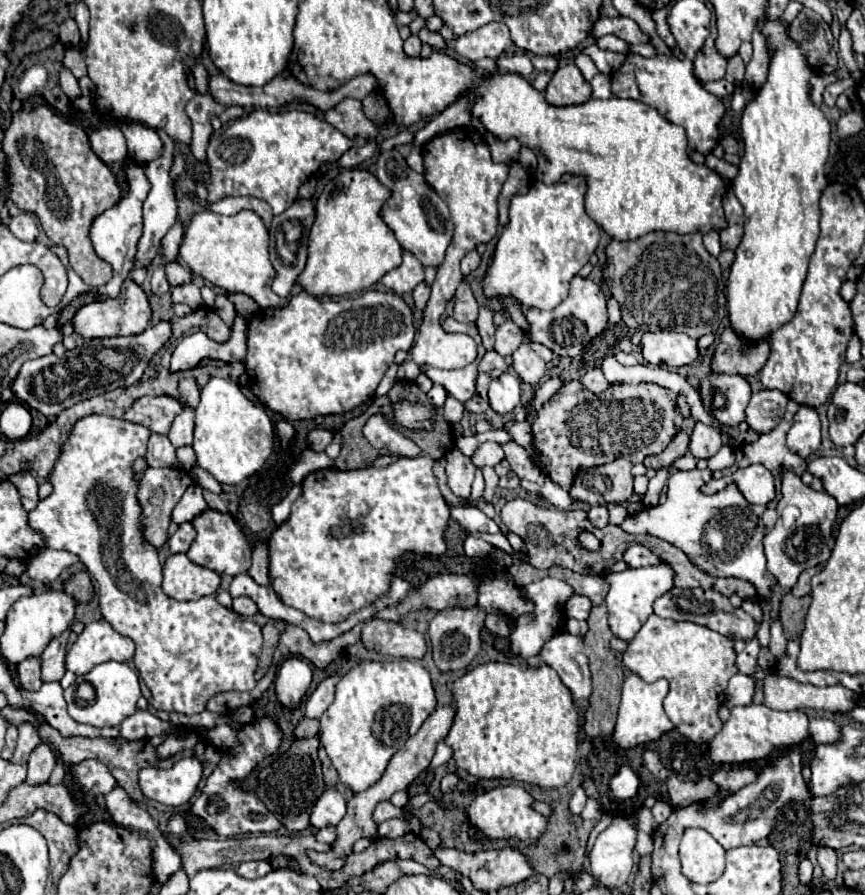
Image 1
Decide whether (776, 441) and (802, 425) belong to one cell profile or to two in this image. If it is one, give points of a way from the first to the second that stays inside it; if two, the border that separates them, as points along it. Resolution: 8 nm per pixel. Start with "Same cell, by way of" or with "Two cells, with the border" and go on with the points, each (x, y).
Two cells, with the border (787, 433), (789, 432), (791, 425), (793, 424), (793, 417), (795, 416), (795, 413), (797, 413), (797, 411), (799, 410), (800, 406)

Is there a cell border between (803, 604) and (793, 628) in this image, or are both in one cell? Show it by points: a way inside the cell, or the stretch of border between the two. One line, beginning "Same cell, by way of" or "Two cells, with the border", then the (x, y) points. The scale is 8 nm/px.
Same cell, by way of (797, 616)

